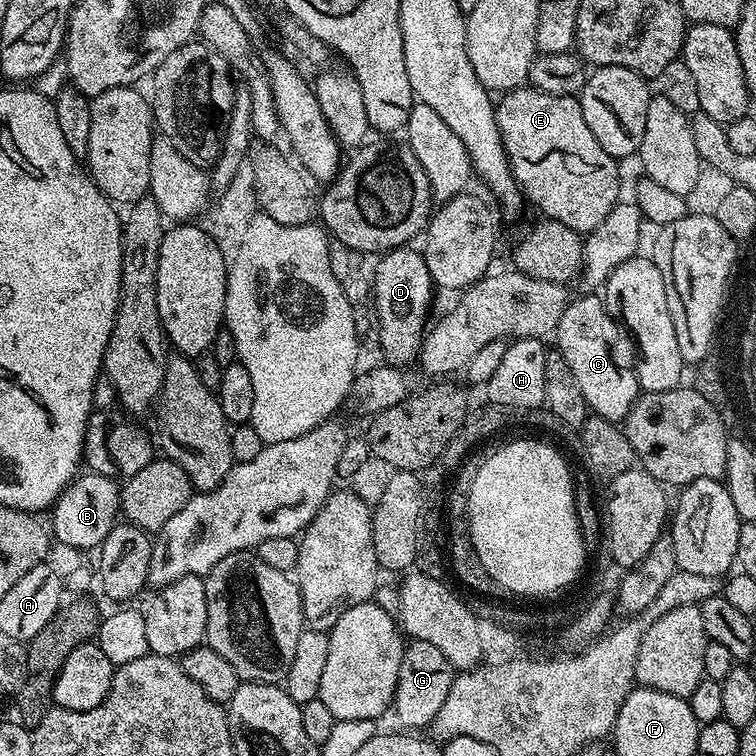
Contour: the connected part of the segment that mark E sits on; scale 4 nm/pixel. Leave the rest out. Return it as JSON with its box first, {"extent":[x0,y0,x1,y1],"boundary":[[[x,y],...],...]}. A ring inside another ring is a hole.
{"extent":[495,86,620,234],"boundary":[[[531,86],[513,88],[503,93],[495,105],[500,141],[508,155],[512,176],[519,186],[523,199],[540,211],[541,217],[562,222],[570,230],[587,234],[602,226],[602,218],[616,207],[620,196],[620,172],[616,169],[617,157],[606,154],[598,146],[598,138],[590,134],[586,118],[582,118],[582,106],[576,96],[546,94]]]}

